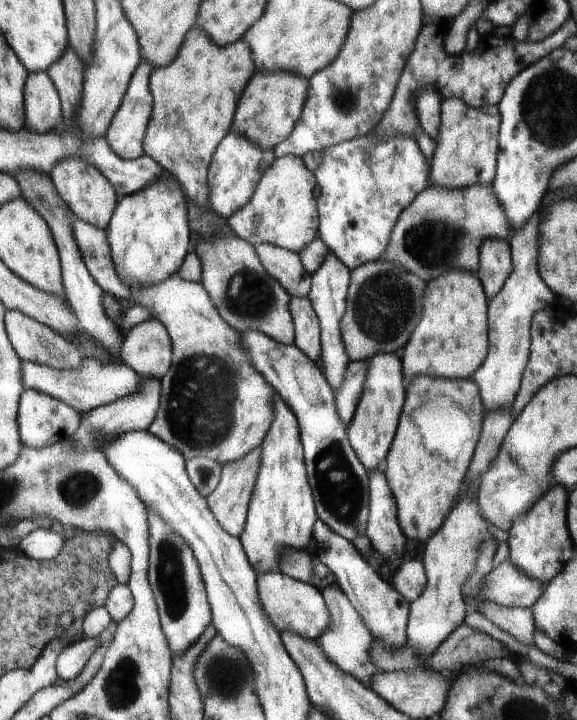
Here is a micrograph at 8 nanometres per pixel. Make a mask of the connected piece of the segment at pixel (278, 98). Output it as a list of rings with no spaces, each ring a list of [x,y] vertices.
[[[266,71],[256,72],[239,98],[230,132],[242,135],[261,149],[273,151],[276,145],[286,140],[294,132],[302,116],[308,97],[309,80],[294,73]]]

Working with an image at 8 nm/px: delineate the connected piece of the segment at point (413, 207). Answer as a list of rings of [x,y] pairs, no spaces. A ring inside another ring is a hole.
[[[492,183],[490,185],[472,185],[462,189],[447,189],[432,185],[418,194],[411,205],[403,210],[402,216],[396,221],[395,228],[392,229],[391,242],[382,259],[396,263],[408,270],[409,273],[424,278],[426,281],[434,280],[448,270],[476,273],[479,268],[479,250],[482,248],[483,242],[488,238],[508,240],[512,234],[511,222],[495,195]]]

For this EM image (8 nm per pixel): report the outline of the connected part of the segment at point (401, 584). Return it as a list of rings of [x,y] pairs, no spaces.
[[[421,561],[401,563],[393,577],[392,586],[407,598],[408,602],[415,601],[427,586],[426,567]]]

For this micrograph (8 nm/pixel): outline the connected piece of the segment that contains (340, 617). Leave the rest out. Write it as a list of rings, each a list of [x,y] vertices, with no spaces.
[[[331,584],[324,590],[323,598],[326,600],[331,626],[327,632],[324,632],[315,641],[322,648],[323,653],[341,671],[356,677],[365,687],[372,690],[371,683],[373,682],[373,678],[378,672],[382,672],[382,670],[379,670],[379,666],[376,666],[368,655],[368,650],[372,648],[372,644],[374,644],[376,639],[371,635],[366,624],[364,624],[359,611],[355,609],[355,606],[352,606],[351,599],[343,591],[333,587],[333,584]]]

